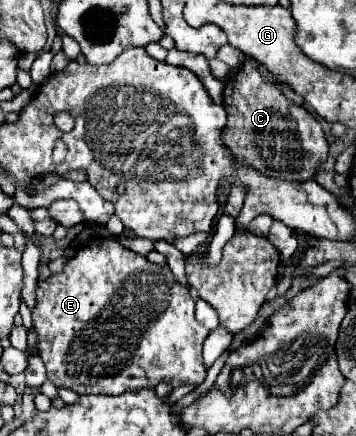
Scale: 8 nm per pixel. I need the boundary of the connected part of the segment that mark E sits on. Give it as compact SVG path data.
M95 237L91 239L85 247L81 247L65 265L65 269L57 275L47 277L45 281L39 281L37 285L37 305L33 307L33 329L37 333L37 347L35 353L43 359L45 367L47 367L47 379L51 383L55 383L57 387L65 387L71 389L79 395L123 395L127 391L137 391L137 389L153 389L159 383L167 383L173 389L181 387L181 385L201 385L207 377L207 369L201 357L201 349L203 349L203 341L207 337L207 329L203 325L197 323L195 319L195 299L189 295L187 289L183 289L169 267L159 267L149 263L143 255L123 247L121 243L117 243L113 237Z

